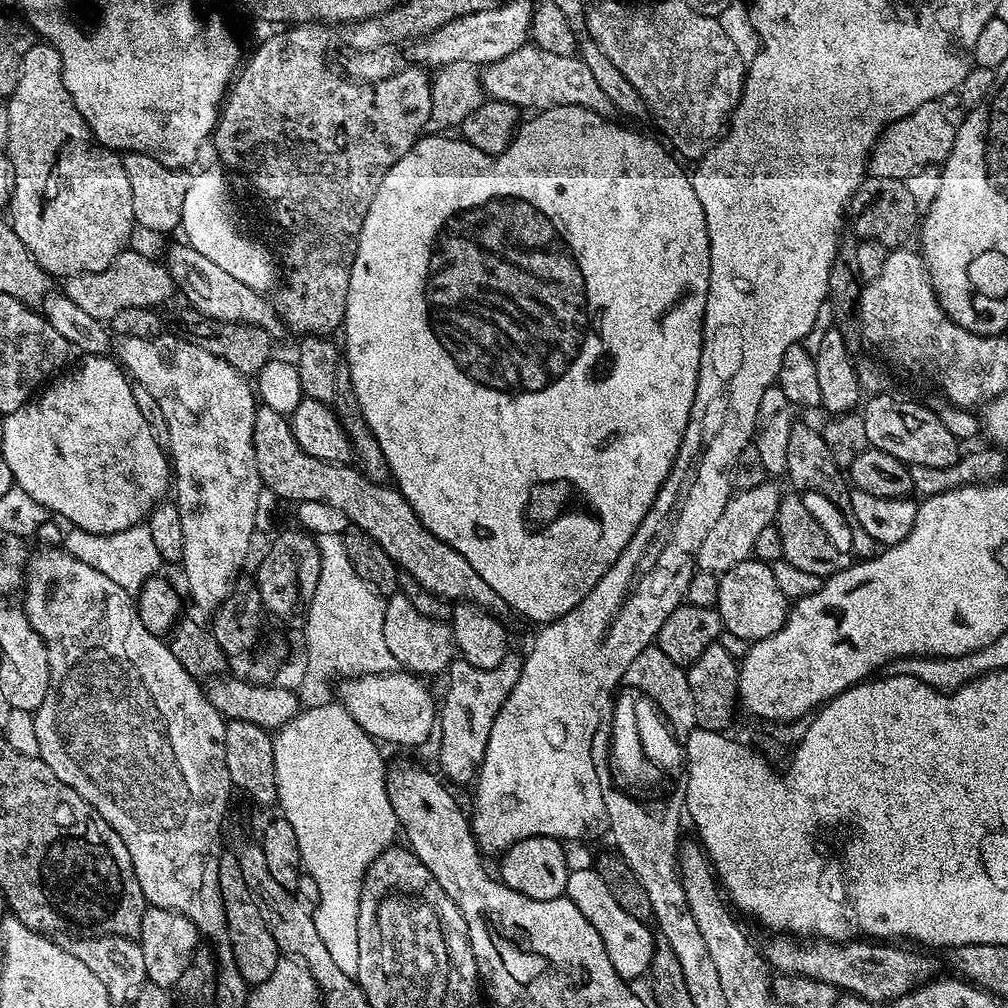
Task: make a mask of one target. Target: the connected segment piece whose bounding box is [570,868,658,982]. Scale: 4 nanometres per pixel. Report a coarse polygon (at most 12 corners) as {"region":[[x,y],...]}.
{"region":[[599,871],[570,876],[570,899],[624,980],[652,967],[658,940],[626,914]]}

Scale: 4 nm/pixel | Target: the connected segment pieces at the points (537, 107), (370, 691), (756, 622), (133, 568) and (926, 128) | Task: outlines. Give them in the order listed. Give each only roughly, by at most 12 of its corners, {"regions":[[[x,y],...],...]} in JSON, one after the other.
{"regions":[[[525,44],[481,73],[532,112],[614,108],[581,58]],[[403,670],[339,685],[346,711],[377,742],[424,744],[438,704]],[[772,565],[719,573],[714,607],[727,635],[755,642],[788,620]],[[144,524],[118,534],[69,527],[74,558],[139,593],[161,571]],[[931,100],[880,133],[868,172],[943,165],[956,129]]]}

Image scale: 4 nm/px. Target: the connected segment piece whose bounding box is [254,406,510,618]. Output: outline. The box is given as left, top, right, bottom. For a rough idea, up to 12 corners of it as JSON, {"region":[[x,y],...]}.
{"region":[[256,409],[260,483],[326,502],[449,602],[509,615],[399,488],[310,458],[278,410]]}

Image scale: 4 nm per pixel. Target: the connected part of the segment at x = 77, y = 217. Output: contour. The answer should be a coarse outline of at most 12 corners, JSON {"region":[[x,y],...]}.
{"region":[[53,44],[7,97],[10,223],[53,278],[129,247],[124,161]]}

